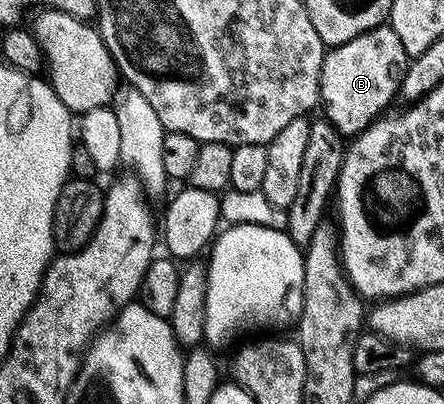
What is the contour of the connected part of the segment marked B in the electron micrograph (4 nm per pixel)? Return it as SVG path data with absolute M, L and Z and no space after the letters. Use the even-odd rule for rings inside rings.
M388 23L350 39L350 43L337 45L325 52L319 104L322 109L324 105L323 116L339 131L341 137L355 138L389 108L387 105L392 100L397 100L409 60L402 42Z

